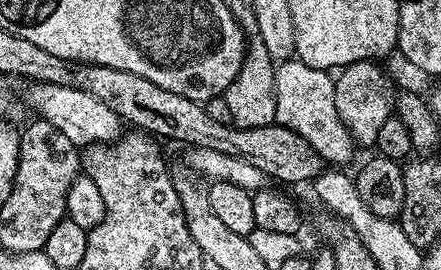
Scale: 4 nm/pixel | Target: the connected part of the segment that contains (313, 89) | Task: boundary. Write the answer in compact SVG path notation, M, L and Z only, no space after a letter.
M299 59L279 62L274 75L275 124L302 135L329 166L344 167L352 157L354 142L338 115L338 107L334 107L335 86L333 74L327 69L315 69Z

